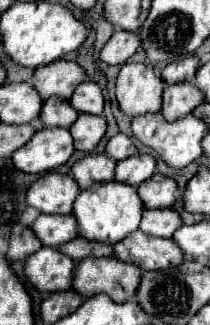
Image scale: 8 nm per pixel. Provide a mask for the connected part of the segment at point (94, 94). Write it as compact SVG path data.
M82 82L74 90L70 102L72 102L72 108L78 110L80 114L100 114L104 108L104 98L102 98L100 86L94 82Z

